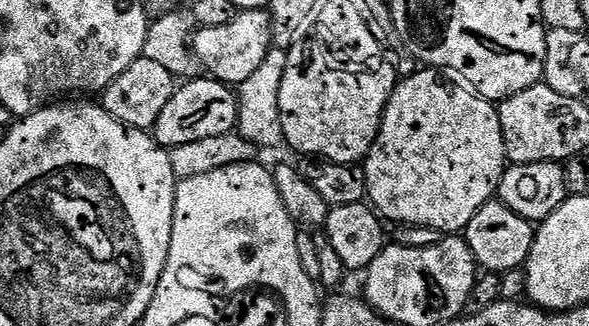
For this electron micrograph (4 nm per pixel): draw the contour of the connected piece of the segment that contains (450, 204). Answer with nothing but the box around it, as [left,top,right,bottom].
[362,66,509,234]

